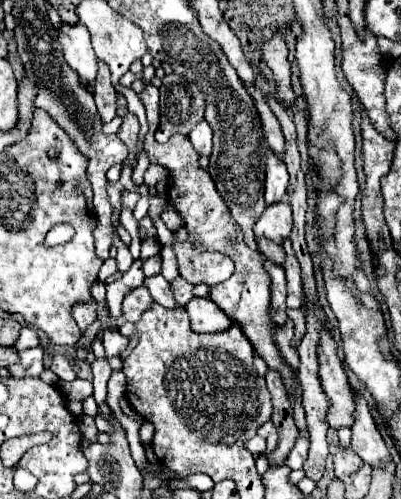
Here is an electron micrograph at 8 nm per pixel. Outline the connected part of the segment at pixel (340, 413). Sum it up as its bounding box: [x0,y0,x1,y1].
[319,331,355,429]

